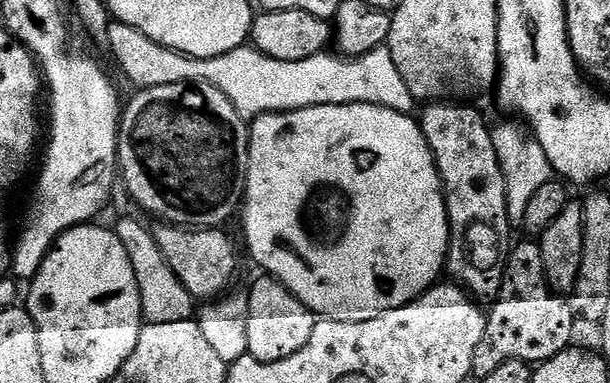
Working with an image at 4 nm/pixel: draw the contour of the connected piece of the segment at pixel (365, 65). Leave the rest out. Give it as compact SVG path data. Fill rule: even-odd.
M112 21L109 25L109 49L111 50L110 58L115 59L115 63L119 66L119 71L132 83L135 89L157 89L161 85L177 85L178 83L208 83L217 89L221 89L221 93L225 93L225 97L229 97L229 101L233 105L233 109L237 109L237 113L243 119L254 121L256 117L264 113L282 113L284 111L300 111L306 107L320 107L321 105L349 105L350 103L364 103L365 105L381 105L385 109L393 109L394 111L402 111L404 113L414 112L417 107L417 100L409 93L409 85L405 85L405 77L401 77L401 73L397 73L397 65L393 65L393 57L389 53L386 45L373 49L369 53L365 53L356 59L348 59L338 53L324 53L322 55L314 55L313 57L305 57L305 61L277 61L273 57L269 57L265 53L261 53L257 48L244 45L233 49L229 53L225 53L221 57L213 57L212 59L194 59L192 55L183 55L179 51L169 49L165 45L161 45L157 41L153 41L149 37L145 37L145 33L141 33L141 29L133 29L133 25L125 25L118 21Z

